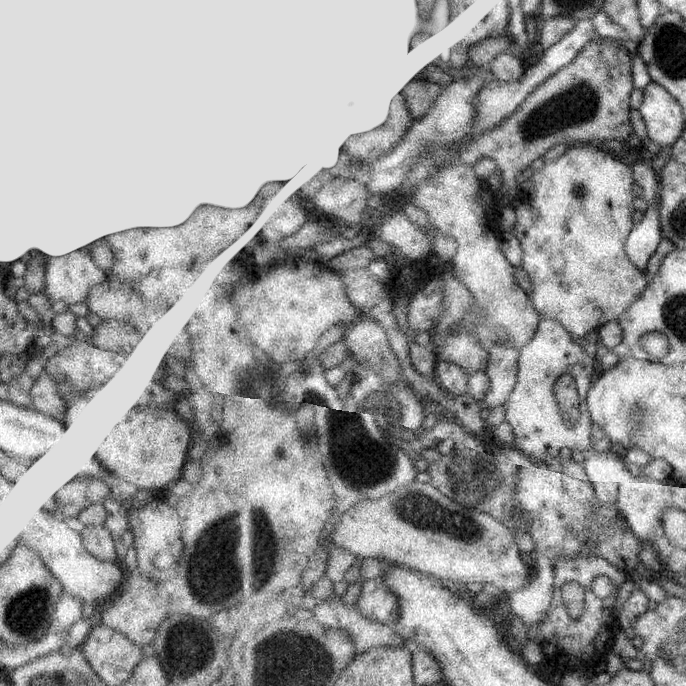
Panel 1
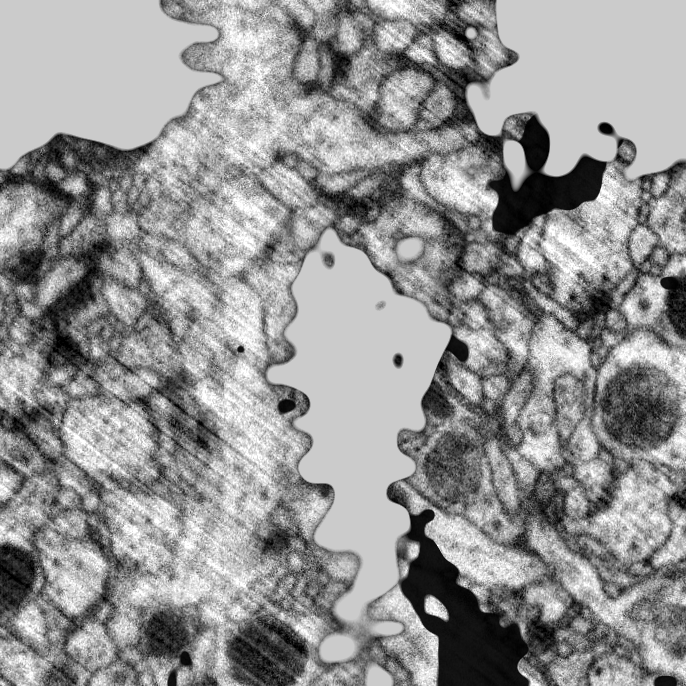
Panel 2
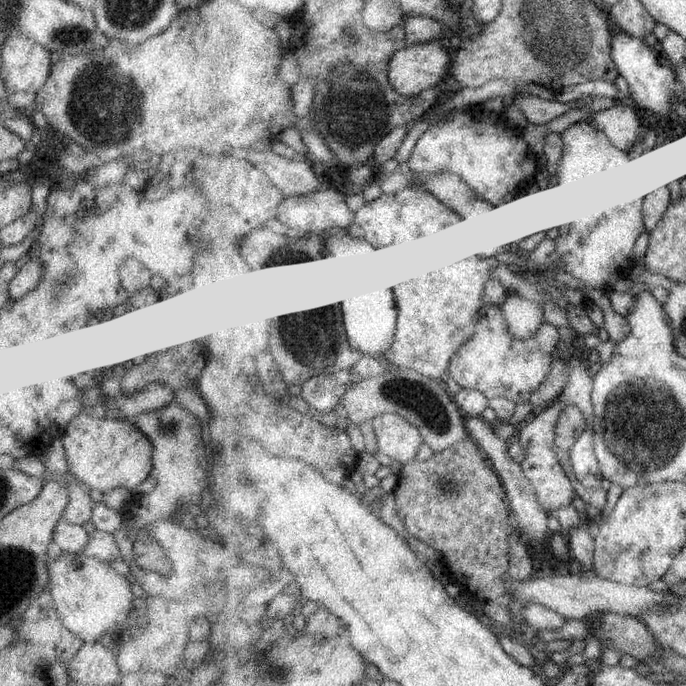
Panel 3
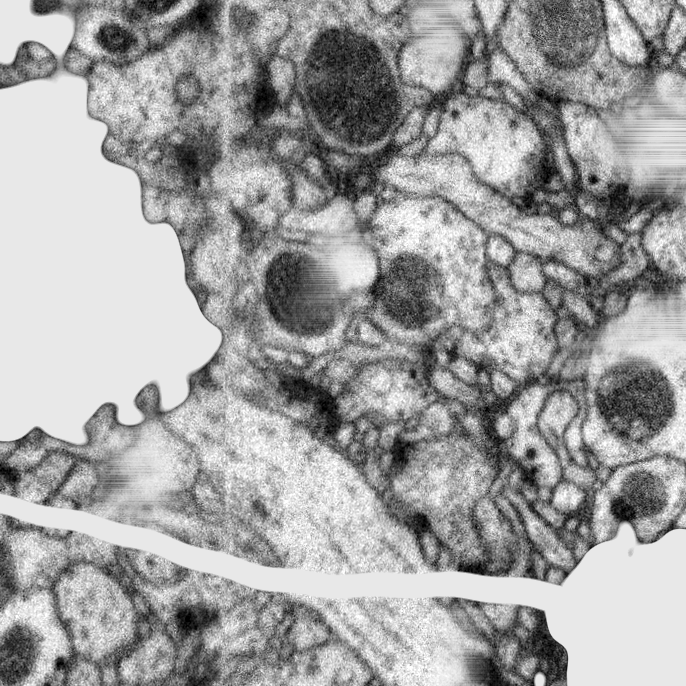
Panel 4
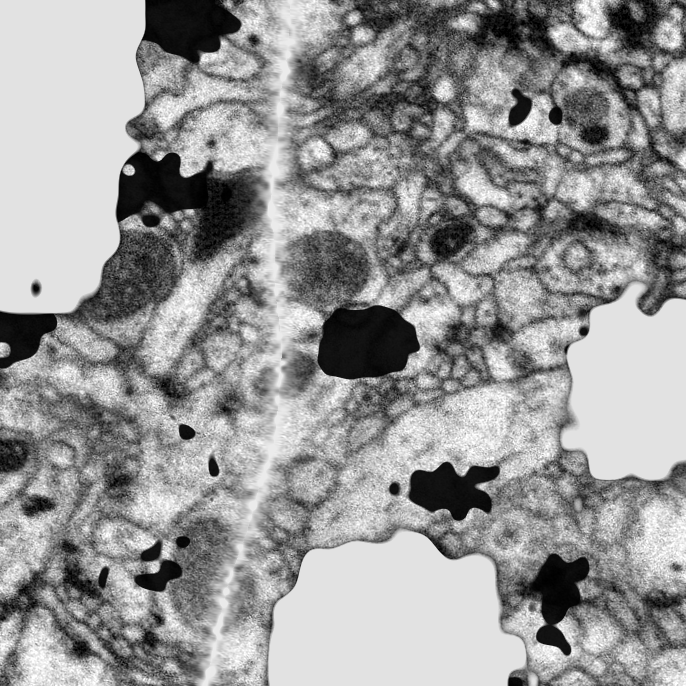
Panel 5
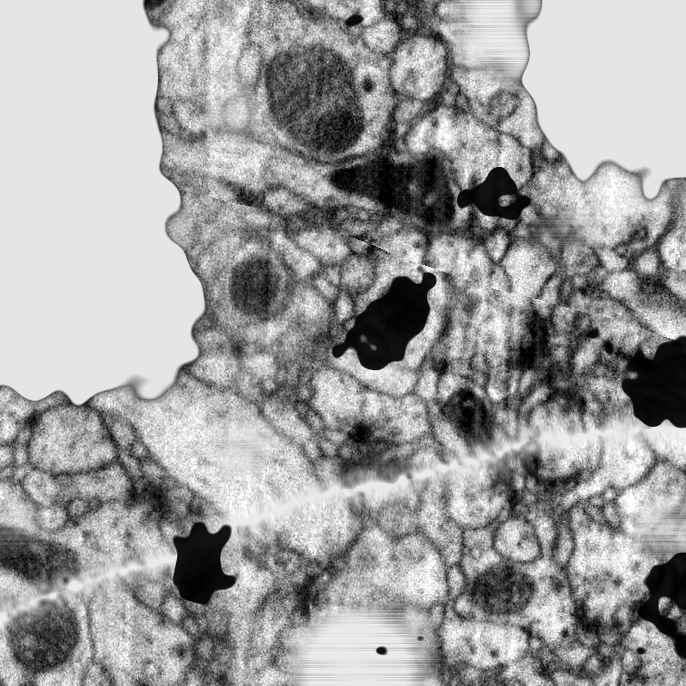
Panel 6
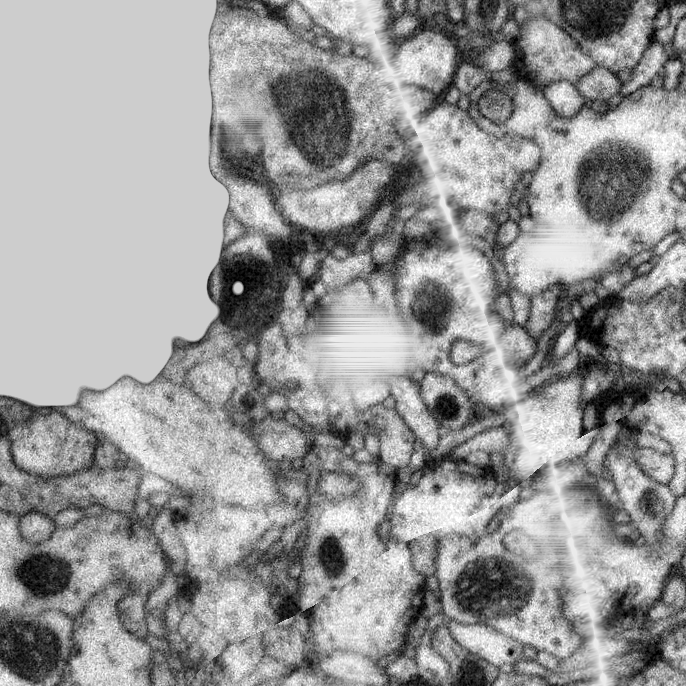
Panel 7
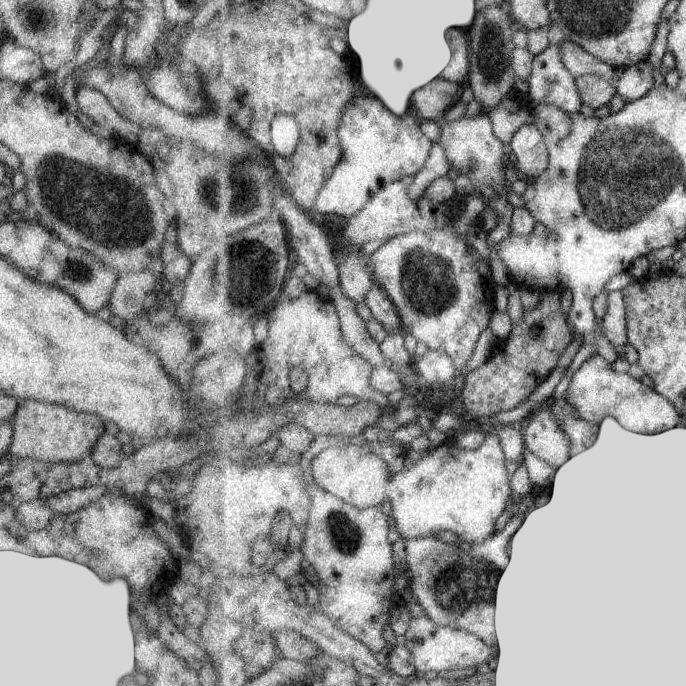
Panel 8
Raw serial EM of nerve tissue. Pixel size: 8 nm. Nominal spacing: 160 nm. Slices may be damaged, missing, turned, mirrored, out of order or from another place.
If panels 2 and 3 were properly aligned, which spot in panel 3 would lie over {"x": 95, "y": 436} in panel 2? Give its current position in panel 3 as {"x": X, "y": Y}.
{"x": 102, "y": 454}

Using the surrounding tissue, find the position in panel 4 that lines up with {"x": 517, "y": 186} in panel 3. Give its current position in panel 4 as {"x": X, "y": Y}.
{"x": 525, "y": 188}

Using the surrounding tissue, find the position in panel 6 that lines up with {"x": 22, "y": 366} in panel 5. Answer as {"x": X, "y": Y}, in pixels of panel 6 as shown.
{"x": 206, "y": 45}

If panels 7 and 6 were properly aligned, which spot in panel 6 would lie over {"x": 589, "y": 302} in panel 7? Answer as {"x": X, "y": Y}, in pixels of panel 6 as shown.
{"x": 584, "y": 301}

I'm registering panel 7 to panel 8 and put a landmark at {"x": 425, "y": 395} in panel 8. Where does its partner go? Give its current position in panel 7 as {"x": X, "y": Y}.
{"x": 418, "y": 408}

